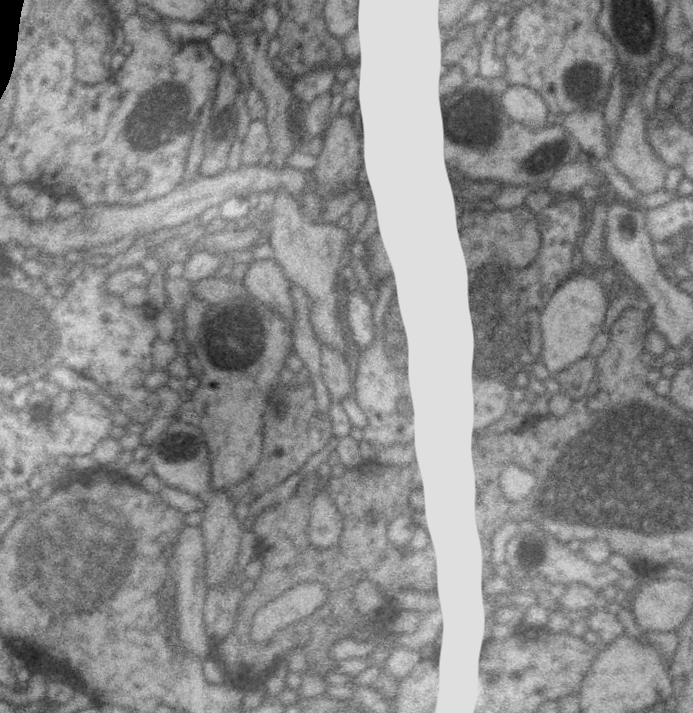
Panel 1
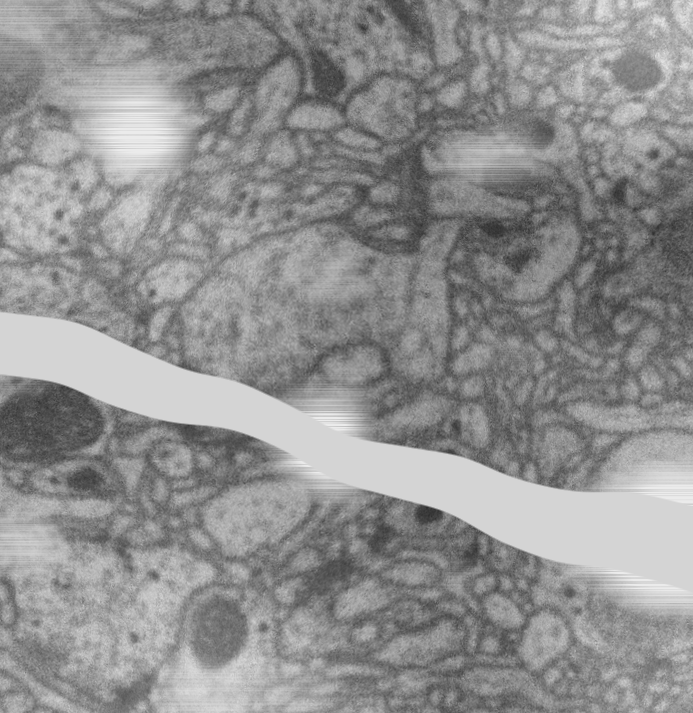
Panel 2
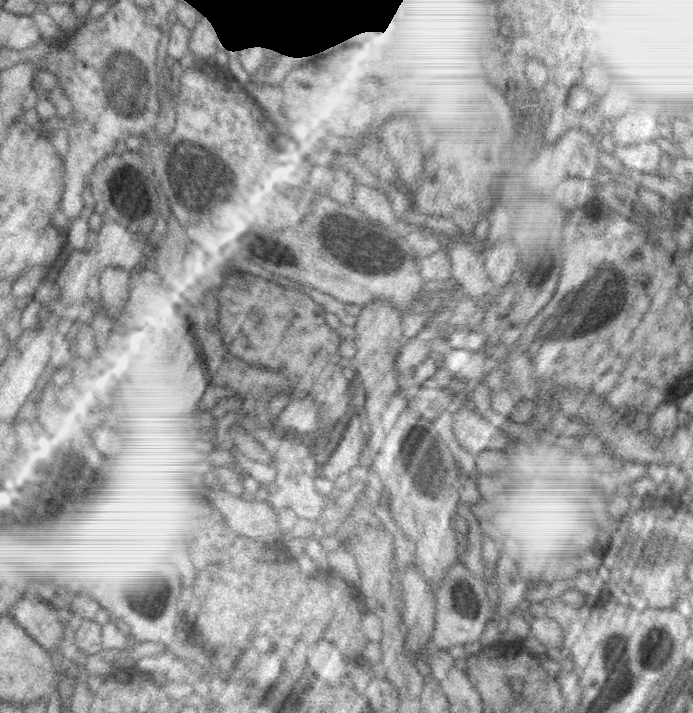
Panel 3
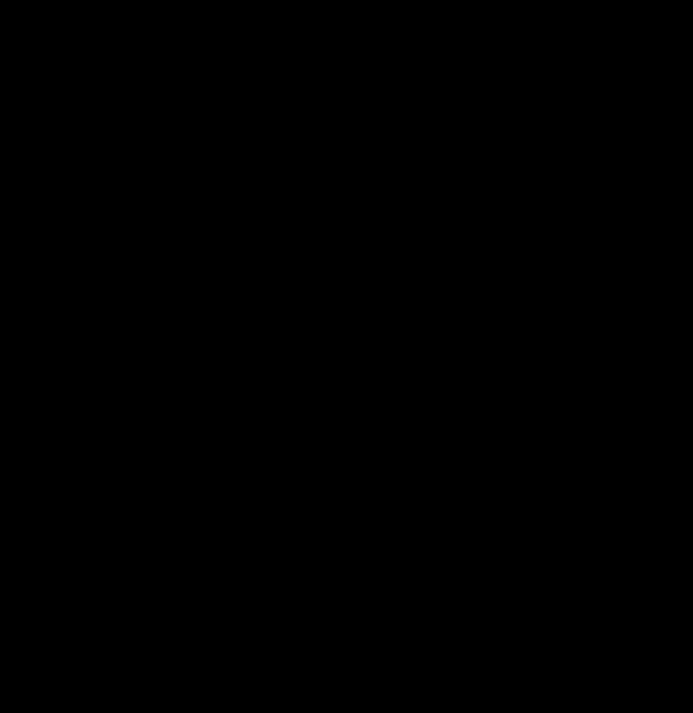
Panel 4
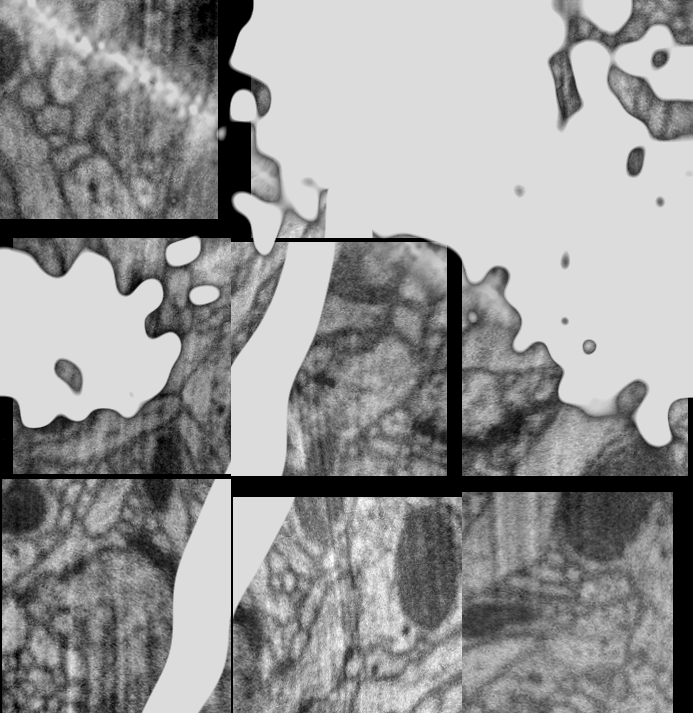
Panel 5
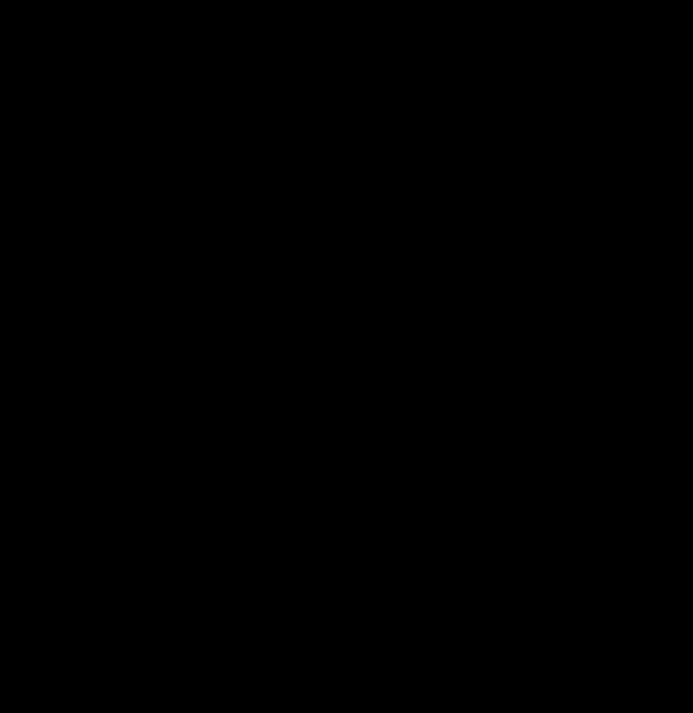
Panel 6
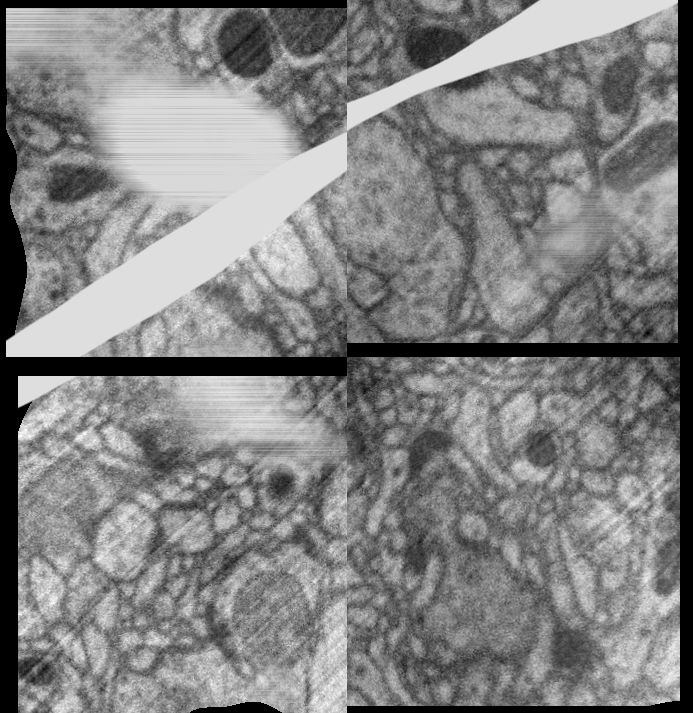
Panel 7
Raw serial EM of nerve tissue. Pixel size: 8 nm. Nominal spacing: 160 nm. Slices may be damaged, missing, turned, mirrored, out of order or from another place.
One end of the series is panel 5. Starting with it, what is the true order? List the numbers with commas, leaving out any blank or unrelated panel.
5, 2, 7, 3, 1

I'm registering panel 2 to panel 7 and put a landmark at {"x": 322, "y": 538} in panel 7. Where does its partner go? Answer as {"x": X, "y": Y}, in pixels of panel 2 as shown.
{"x": 581, "y": 476}

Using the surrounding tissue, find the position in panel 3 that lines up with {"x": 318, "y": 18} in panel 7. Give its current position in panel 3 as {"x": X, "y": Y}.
{"x": 198, "y": 191}

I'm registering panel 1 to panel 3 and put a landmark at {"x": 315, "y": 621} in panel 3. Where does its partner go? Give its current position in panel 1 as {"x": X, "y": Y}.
{"x": 318, "y": 529}

